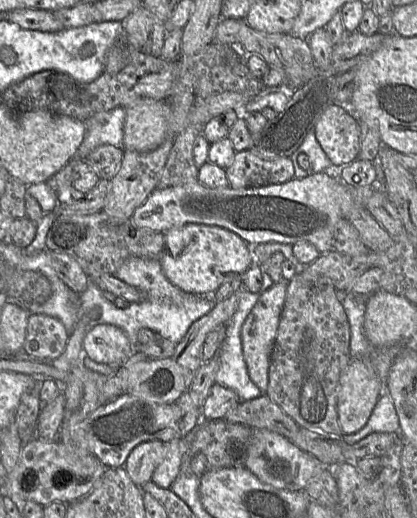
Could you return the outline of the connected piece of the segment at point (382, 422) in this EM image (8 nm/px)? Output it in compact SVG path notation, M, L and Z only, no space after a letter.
M383 393L365 426L355 433L343 432L340 436L347 444L353 445L372 433L399 433L399 431L399 418L392 397L389 393Z

